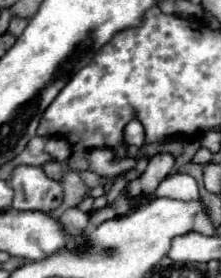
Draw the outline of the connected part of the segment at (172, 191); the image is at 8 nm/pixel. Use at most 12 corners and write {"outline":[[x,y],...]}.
{"outline":[[173,174],[155,196],[199,200],[197,182],[189,174]]}

